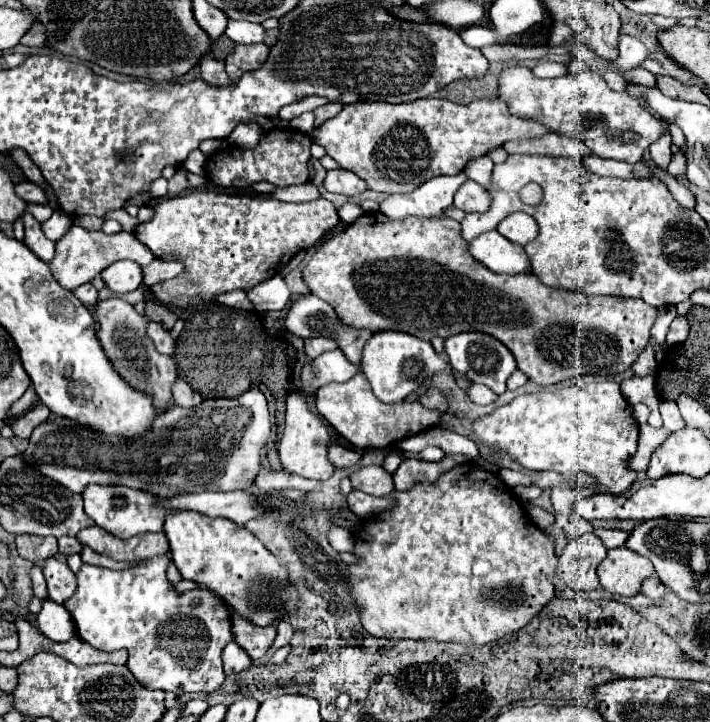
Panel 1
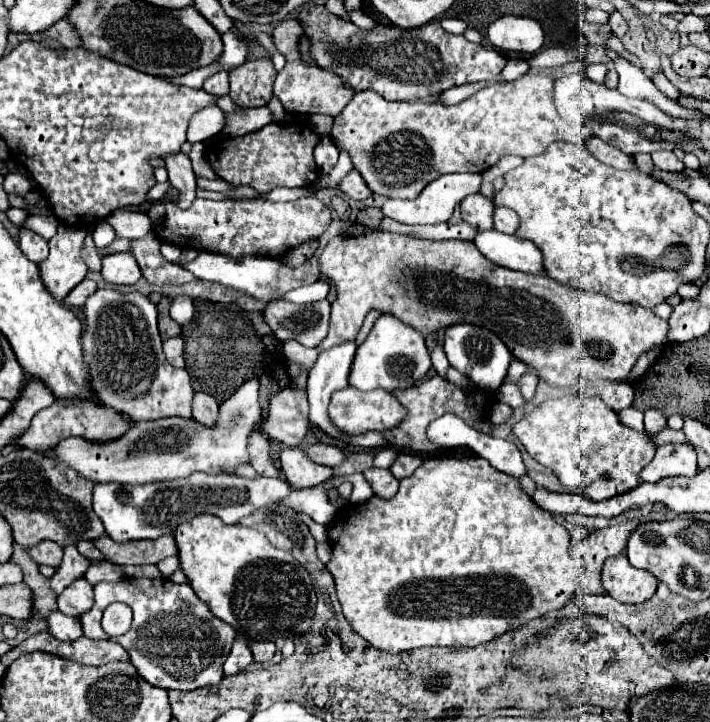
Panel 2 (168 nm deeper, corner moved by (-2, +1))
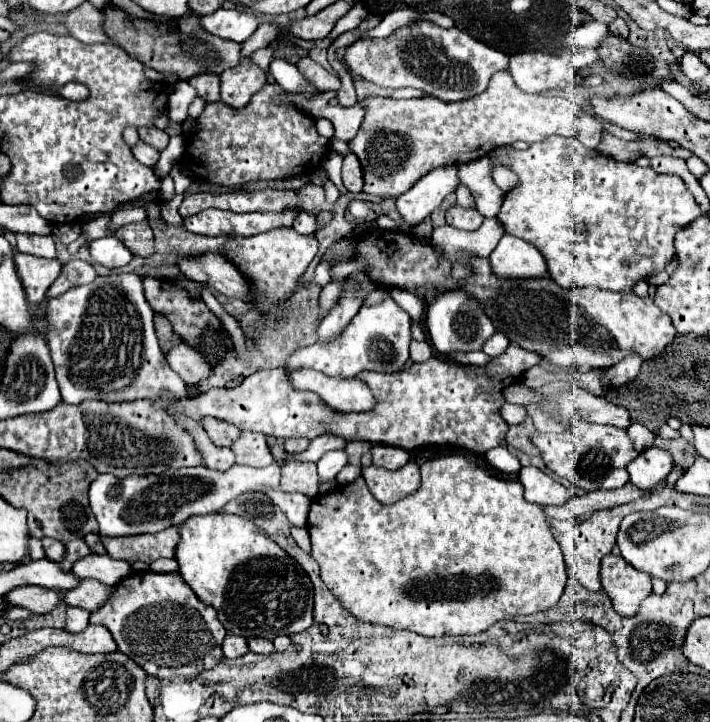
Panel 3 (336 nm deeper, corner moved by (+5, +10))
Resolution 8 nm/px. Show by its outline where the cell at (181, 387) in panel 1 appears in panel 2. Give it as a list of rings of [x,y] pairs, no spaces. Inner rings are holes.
[[[195,392],[193,396],[193,418],[201,424],[213,426],[217,420],[217,412],[219,412],[219,404],[215,402],[213,396],[205,394],[205,392]]]

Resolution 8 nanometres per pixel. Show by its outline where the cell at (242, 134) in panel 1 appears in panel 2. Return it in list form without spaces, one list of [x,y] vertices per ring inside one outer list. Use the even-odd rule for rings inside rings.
[[[209,106],[209,108],[199,110],[191,118],[191,124],[189,124],[189,130],[187,130],[187,140],[191,144],[205,142],[211,136],[217,136],[223,128],[225,128],[225,114],[223,114],[223,110],[219,106]]]

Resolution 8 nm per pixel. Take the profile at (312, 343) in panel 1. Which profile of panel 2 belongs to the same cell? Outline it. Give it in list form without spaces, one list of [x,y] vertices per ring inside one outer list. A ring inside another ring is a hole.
[[[371,230],[351,238],[335,236],[319,256],[319,270],[333,280],[337,290],[329,334],[319,342],[319,350],[329,350],[339,342],[353,342],[365,316],[371,310],[379,310],[399,318],[423,336],[461,322],[483,326],[495,332],[517,360],[533,366],[541,380],[553,386],[573,386],[581,380],[625,380],[645,350],[667,342],[667,320],[655,316],[653,310],[557,284],[547,274],[523,274],[501,268],[487,260],[473,242],[435,242],[385,230]]]

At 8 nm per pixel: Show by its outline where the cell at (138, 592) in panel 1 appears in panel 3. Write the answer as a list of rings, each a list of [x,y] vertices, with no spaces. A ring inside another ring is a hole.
[[[132,573],[114,587],[112,599],[90,615],[90,623],[104,625],[118,643],[118,651],[136,661],[148,675],[168,679],[174,675],[198,675],[206,669],[212,669],[222,661],[222,641],[226,629],[218,621],[214,609],[198,601],[196,593],[182,581],[180,573]]]

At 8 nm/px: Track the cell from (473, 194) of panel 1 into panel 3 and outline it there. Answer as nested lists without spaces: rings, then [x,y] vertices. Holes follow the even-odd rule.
[[[454,205],[446,211],[446,223],[462,231],[476,231],[482,225],[482,221],[484,217],[476,209],[460,209],[458,205]]]

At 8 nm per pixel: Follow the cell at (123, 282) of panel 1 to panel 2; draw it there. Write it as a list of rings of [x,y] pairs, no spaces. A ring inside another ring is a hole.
[[[111,254],[103,258],[101,276],[109,284],[117,286],[133,286],[141,278],[141,270],[133,254]]]

